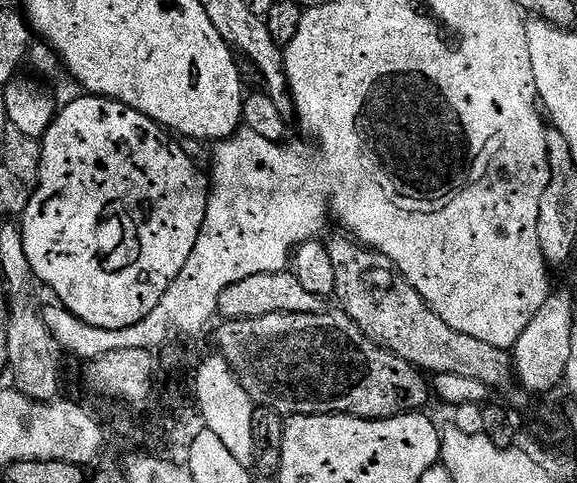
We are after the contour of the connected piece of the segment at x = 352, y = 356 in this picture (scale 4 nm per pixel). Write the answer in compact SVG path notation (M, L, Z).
M323 310L320 312L277 312L266 314L260 318L248 320L228 320L219 323L217 351L230 362L231 370L237 374L238 381L244 386L244 390L262 410L273 410L283 417L291 416L358 416L361 420L390 420L393 416L400 416L408 412L422 412L425 404L432 400L432 388L427 377L417 368L413 368L404 358L392 354L387 348L372 343L369 338L348 318L345 312L335 310Z

